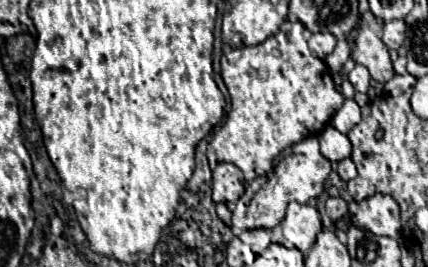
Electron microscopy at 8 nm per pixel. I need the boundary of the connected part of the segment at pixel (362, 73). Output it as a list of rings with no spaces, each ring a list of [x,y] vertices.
[[[356,65],[356,67],[350,71],[348,81],[354,85],[356,91],[366,93],[368,87],[370,87],[370,73],[368,73],[368,69],[366,69],[364,65]]]

